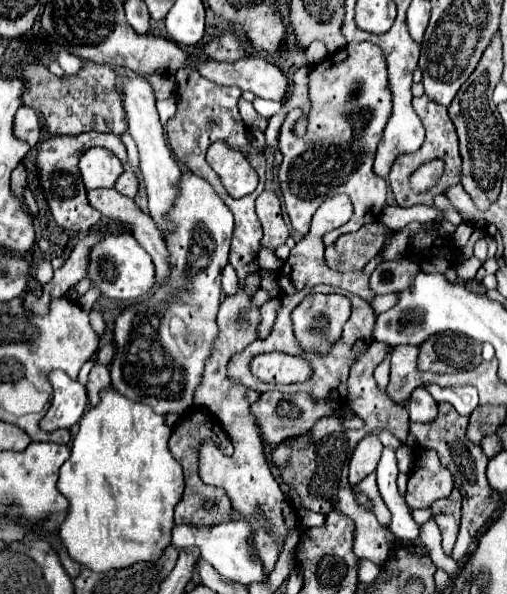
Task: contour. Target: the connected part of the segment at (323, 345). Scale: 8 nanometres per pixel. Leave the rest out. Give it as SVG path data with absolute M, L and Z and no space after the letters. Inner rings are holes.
M338 293L308 295L292 311L296 339L304 349L324 353L330 347L330 343L340 339L342 325L348 321L348 317L350 317L348 297L338 295ZM318 315L328 317L328 327L326 327L326 331L320 331L320 333L316 333L316 329L314 329L314 321Z

